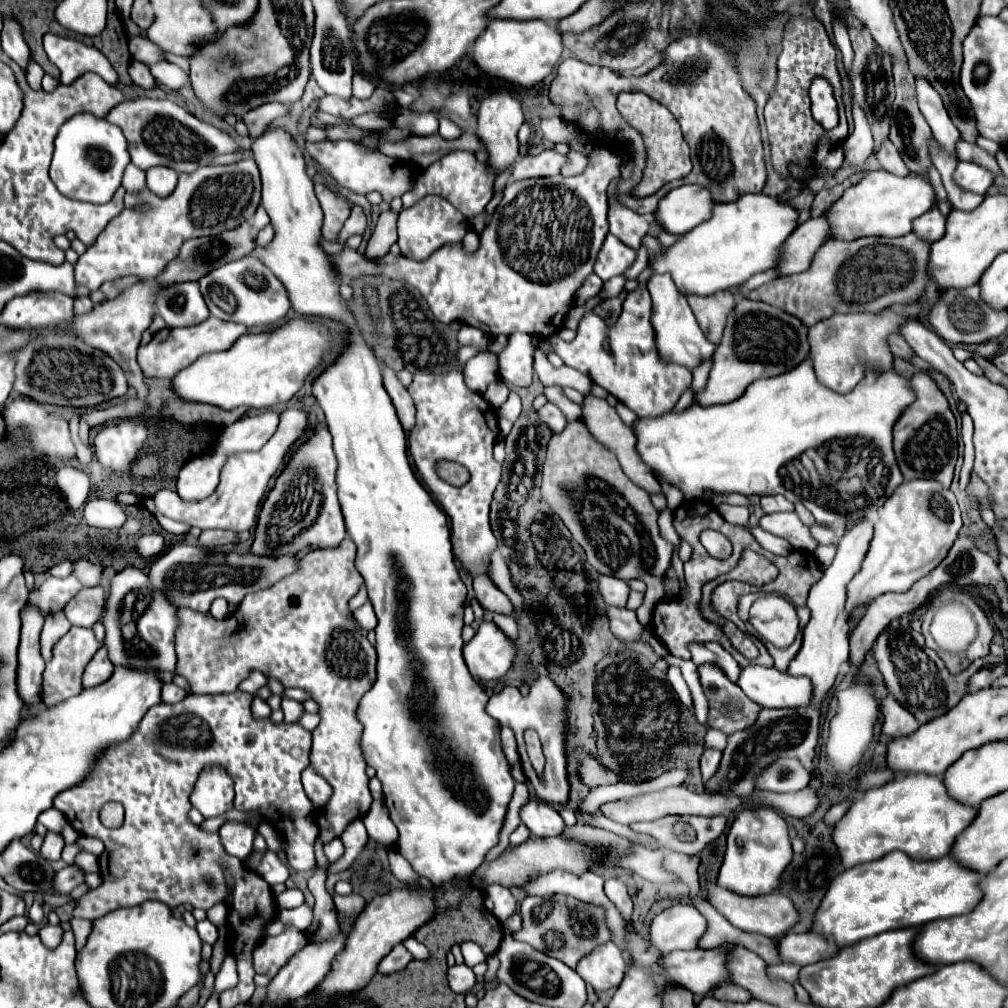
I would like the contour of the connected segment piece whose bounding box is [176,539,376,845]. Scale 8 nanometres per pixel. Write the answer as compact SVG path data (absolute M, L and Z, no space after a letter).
M344 539L338 547L334 549L318 549L318 551L310 551L306 553L304 557L300 557L300 567L288 575L288 579L280 579L280 583L274 583L272 587L264 589L264 591L254 591L254 593L248 593L246 599L238 605L238 611L234 615L230 615L228 619L224 621L216 621L212 615L200 615L198 611L192 611L192 609L180 609L178 611L178 629L176 629L176 653L178 653L178 665L176 665L176 671L178 675L186 677L190 687L192 687L192 693L232 693L236 691L238 683L244 681L248 677L248 671L252 669L258 669L262 671L264 675L272 675L276 677L282 685L286 687L298 687L298 689L304 689L310 693L310 697L320 705L318 709L318 715L320 715L320 723L318 727L312 731L312 749L310 749L310 767L316 767L316 771L320 771L320 775L324 775L324 779L330 783L332 787L332 797L328 799L328 803L324 805L324 811L322 815L326 817L328 821L328 827L322 827L320 829L320 835L318 839L322 841L322 845L330 843L334 837L340 837L342 831L356 819L364 817L368 811L370 811L370 805L372 805L372 795L368 791L368 777L366 777L366 763L364 763L364 757L362 757L362 751L360 751L360 733L362 733L362 725L358 723L356 719L356 707L358 707L358 701L360 697L374 685L376 681L376 649L374 645L368 641L368 631L358 627L358 623L354 621L350 609L348 609L348 601L350 597L354 597L358 593L358 589L362 587L364 579L362 575L358 573L358 569L354 567L354 555L356 555L356 545L350 541L350 539Z

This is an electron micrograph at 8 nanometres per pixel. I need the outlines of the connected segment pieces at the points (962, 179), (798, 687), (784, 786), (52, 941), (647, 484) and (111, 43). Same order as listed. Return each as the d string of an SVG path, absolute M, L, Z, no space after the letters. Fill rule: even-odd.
M958 161L958 167L956 167L956 185L964 191L972 191L972 193L978 193L978 195L984 195L986 189L992 185L994 177L990 171L982 169L980 165L974 165L974 163L964 163L964 161Z
M742 667L738 687L760 707L808 707L812 703L806 677L790 677L774 667Z
M778 759L764 771L764 775L760 775L756 787L762 791L792 793L804 789L808 781L810 773L796 759Z
M46 923L46 925L40 927L40 933L38 933L38 935L40 935L42 943L52 949L52 947L56 947L56 945L60 943L60 939L62 939L62 927Z
M588 395L588 397L584 399L584 403L582 403L582 419L584 419L584 423L588 425L590 433L592 433L600 443L604 443L608 449L612 449L612 451L616 453L616 457L618 457L618 461L620 461L620 465L622 465L622 471L624 471L634 483L638 483L638 485L640 485L644 491L648 491L650 495L662 493L662 487L660 487L658 479L654 479L654 475L650 475L648 467L646 467L646 465L640 461L640 457L636 455L632 429L618 417L616 409L614 409L612 405L608 405L606 399L598 399L598 397Z
M110 15L106 29L96 35L96 37L86 37L84 43L94 45L104 53L104 57L112 63L114 71L118 73L118 83L122 85L134 85L130 75L128 75L128 65L130 65L130 53L128 53L128 37L126 31L122 29L122 23L118 15Z

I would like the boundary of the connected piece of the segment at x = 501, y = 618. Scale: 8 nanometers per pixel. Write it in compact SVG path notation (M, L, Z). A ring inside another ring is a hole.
M494 615L492 617L494 623L510 637L510 639L516 639L518 637L518 627L516 627L516 621L512 615Z

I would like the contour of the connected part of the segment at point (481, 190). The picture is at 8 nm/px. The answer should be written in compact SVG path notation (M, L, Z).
M450 151L448 155L444 155L442 159L438 159L436 163L432 163L428 169L424 169L420 173L420 177L416 179L414 189L404 193L402 201L404 201L406 207L412 207L422 197L426 197L430 193L436 193L436 195L442 195L444 199L448 199L456 209L460 209L464 217L472 219L472 217L480 215L484 211L484 207L488 205L488 201L492 199L494 179L496 179L496 175L492 175L490 169L484 163L476 161L474 153Z

